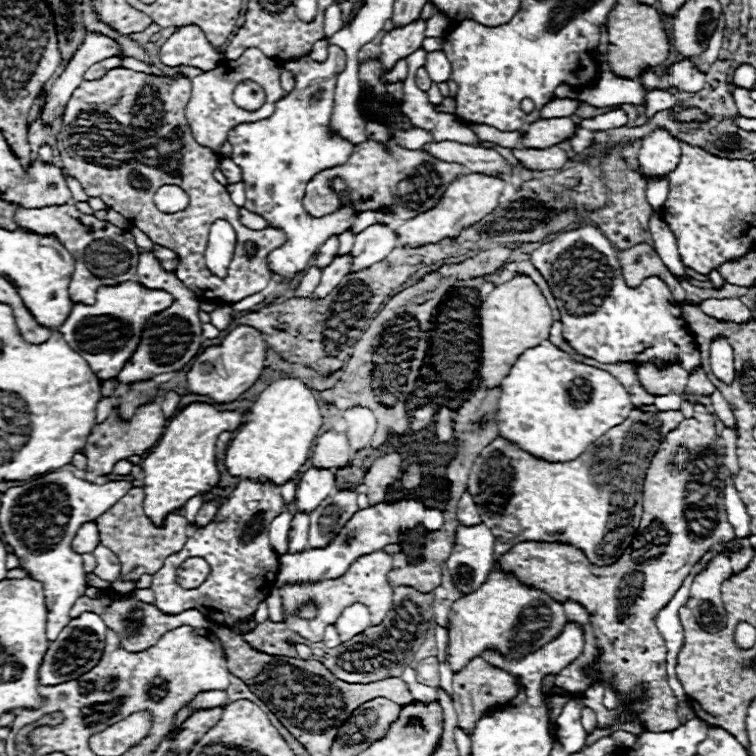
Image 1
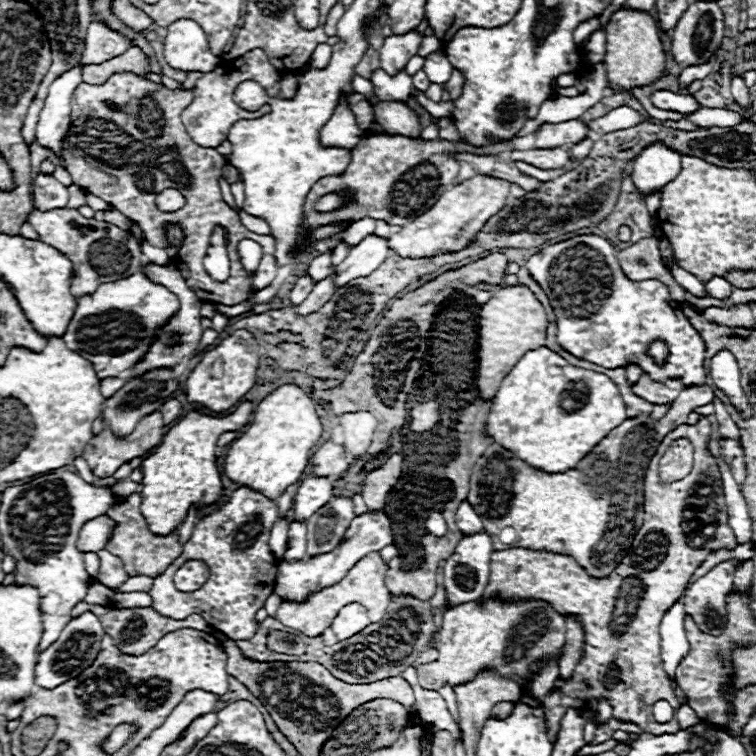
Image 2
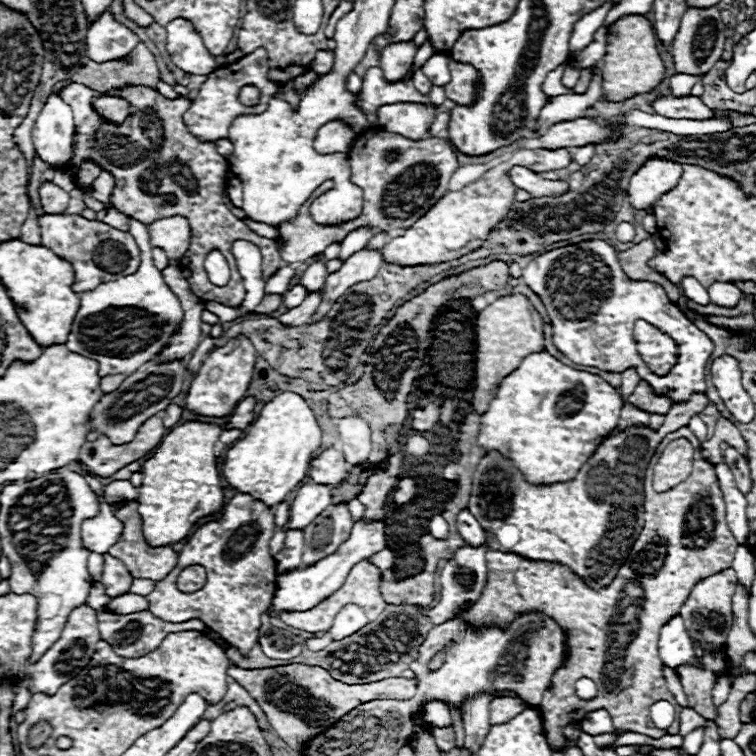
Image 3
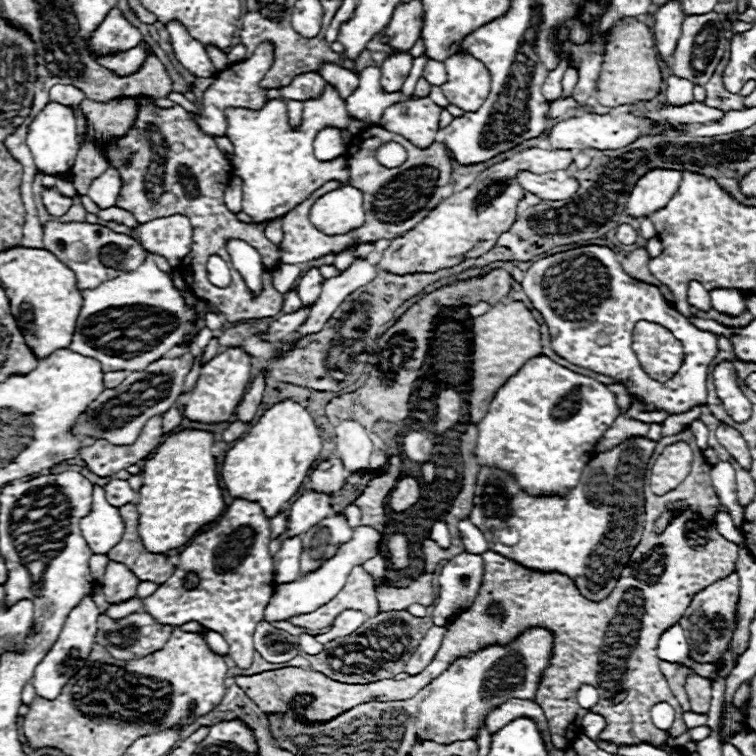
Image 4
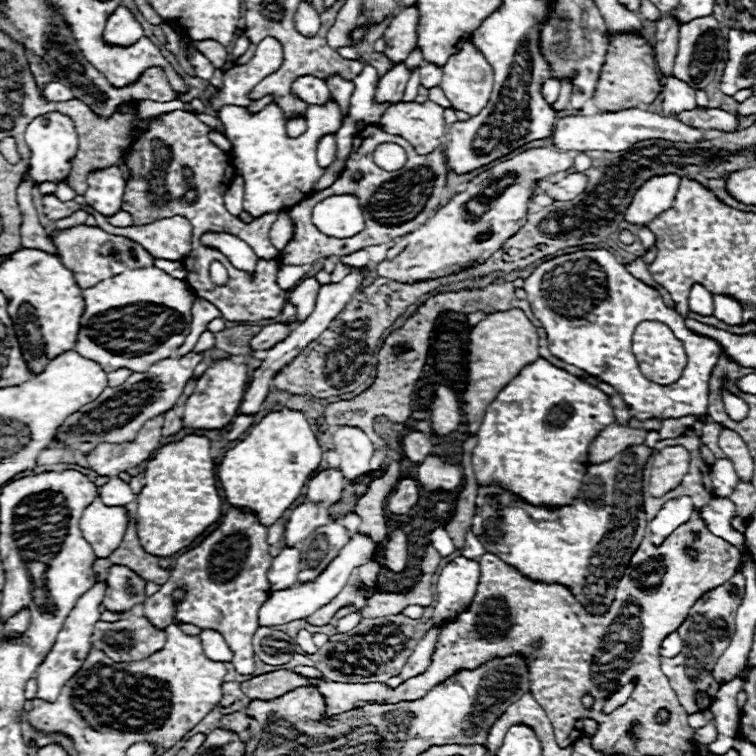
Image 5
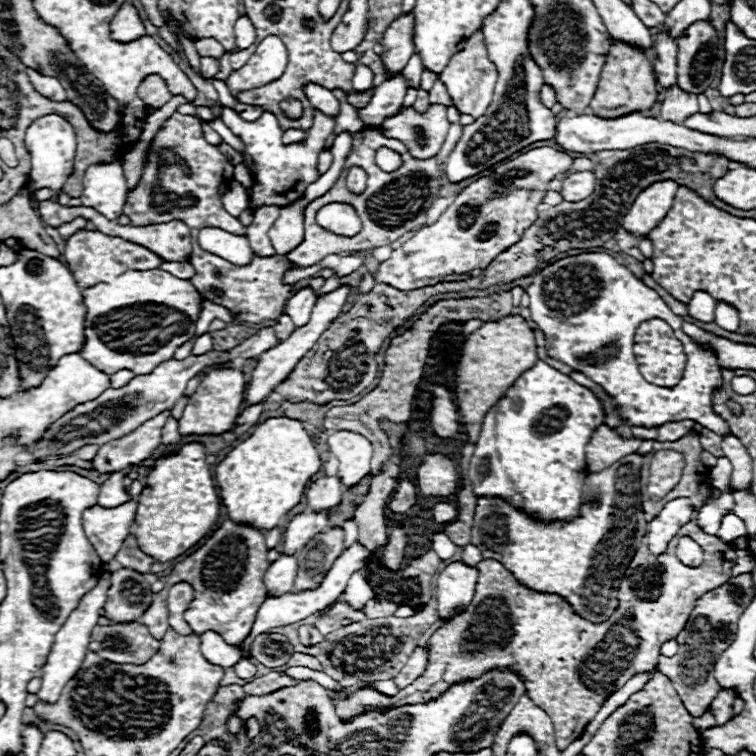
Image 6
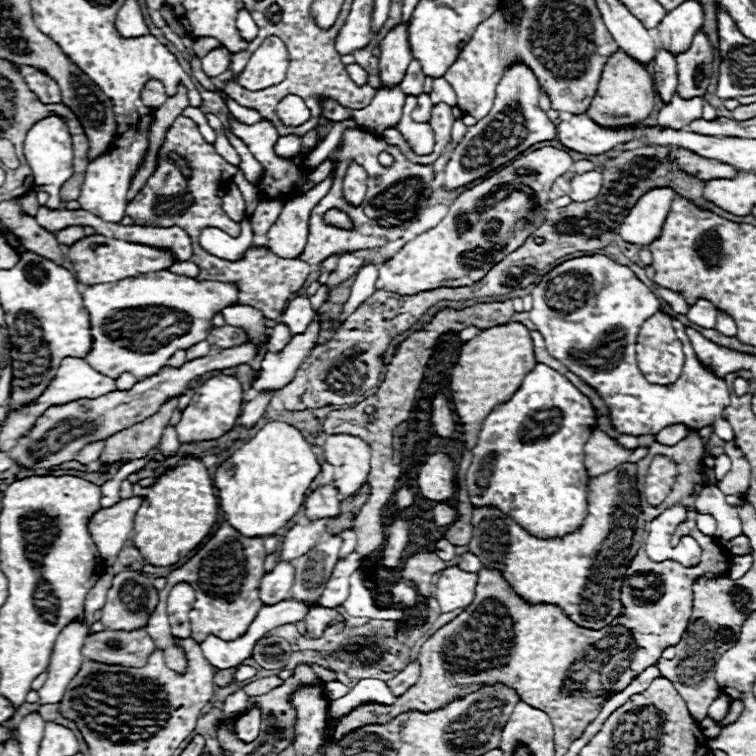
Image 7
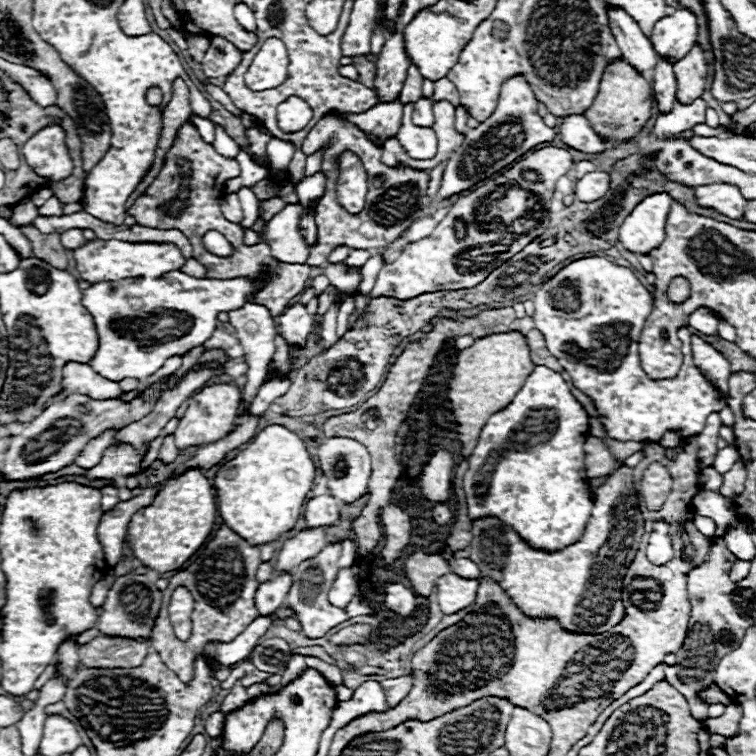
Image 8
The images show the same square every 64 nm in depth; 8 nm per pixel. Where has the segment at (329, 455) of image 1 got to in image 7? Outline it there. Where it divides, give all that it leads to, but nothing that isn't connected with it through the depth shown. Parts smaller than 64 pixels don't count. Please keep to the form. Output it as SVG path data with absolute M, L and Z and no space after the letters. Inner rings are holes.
M328 484L306 498L306 516L308 520L336 518L340 514L340 502L342 502L342 496L334 488L334 484Z

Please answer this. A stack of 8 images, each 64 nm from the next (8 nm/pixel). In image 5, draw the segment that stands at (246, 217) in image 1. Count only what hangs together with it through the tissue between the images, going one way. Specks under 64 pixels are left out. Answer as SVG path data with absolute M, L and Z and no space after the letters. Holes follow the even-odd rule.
M282 210L278 220L270 228L270 240L278 250L284 250L286 244L294 238L294 222L290 218L290 210Z

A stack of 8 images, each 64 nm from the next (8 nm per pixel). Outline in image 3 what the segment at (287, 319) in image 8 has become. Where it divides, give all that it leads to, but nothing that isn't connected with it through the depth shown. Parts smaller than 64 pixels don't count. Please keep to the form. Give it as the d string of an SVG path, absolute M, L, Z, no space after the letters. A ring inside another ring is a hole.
M314 262L304 274L302 274L302 278L300 278L300 284L308 290L308 294L312 294L312 292L318 292L318 290L322 290L322 286L324 286L324 282L326 282L326 266L324 266L324 262Z

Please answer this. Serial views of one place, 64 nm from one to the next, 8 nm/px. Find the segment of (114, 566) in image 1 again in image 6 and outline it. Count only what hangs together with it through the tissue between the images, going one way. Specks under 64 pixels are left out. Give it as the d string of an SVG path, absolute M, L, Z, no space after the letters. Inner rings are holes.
M122 568L110 576L110 582L112 586L108 590L104 616L114 624L140 620L152 602L152 590L146 576L130 568Z

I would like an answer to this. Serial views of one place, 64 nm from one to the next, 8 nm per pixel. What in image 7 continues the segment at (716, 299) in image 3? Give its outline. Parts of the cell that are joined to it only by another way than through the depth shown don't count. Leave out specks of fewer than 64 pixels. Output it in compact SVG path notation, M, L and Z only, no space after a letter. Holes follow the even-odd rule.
M718 310L716 330L718 330L718 332L722 332L724 336L736 336L736 324L734 324L734 320L732 320L726 312L720 312L720 310Z

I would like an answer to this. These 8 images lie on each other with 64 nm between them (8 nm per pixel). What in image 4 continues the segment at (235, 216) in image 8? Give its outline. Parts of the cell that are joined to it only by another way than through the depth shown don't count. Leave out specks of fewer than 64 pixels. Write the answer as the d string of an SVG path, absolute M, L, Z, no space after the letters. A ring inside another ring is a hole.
M238 176L230 178L228 188L224 190L224 202L230 212L238 214L242 210L242 180Z

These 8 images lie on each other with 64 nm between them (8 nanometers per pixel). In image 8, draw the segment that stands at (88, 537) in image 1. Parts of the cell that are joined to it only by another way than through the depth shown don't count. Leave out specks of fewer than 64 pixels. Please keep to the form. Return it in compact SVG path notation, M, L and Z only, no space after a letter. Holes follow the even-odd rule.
M160 482L160 486L152 486L152 488L146 488L144 494L128 500L128 502L118 502L114 510L110 512L104 512L102 516L102 522L98 526L98 538L104 546L104 558L110 566L114 566L120 556L122 556L122 550L124 550L124 536L126 536L126 530L128 530L128 524L132 520L132 516L140 510L140 508L146 508L150 506L150 502L154 500L156 492L166 484Z

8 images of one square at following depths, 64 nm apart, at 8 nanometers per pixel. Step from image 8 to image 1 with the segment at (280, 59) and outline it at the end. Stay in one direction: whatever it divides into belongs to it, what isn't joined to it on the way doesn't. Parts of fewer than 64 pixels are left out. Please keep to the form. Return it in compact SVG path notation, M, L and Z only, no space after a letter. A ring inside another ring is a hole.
M248 48L238 60L222 60L218 68L210 70L210 72L202 72L200 76L196 76L192 80L192 98L186 106L186 120L190 122L194 140L206 148L212 148L218 152L218 148L226 142L226 134L242 124L242 122L256 122L262 118L268 118L274 112L274 104L278 98L284 98L286 92L280 86L280 66L266 58L258 48ZM242 80L252 80L256 84L260 84L266 92L266 102L262 108L248 112L238 108L232 102L232 92L236 88L236 84L240 84Z

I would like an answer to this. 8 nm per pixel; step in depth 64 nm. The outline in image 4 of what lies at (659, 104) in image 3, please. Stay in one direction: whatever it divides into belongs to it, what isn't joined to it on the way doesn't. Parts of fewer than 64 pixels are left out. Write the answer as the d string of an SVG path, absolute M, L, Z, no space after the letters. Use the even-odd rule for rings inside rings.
M692 102L686 106L664 106L658 112L660 118L670 120L670 122L694 122L694 124L702 124L702 122L716 122L724 118L724 112L718 108L708 108L702 102Z

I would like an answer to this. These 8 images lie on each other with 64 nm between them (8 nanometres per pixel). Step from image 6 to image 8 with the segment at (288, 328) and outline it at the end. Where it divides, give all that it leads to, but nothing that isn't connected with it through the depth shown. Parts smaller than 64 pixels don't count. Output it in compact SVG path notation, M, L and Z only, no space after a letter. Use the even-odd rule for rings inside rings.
M276 336L276 354L274 354L274 366L284 372L284 374L290 374L292 372L292 366L290 366L290 360L288 360L288 346L286 342Z

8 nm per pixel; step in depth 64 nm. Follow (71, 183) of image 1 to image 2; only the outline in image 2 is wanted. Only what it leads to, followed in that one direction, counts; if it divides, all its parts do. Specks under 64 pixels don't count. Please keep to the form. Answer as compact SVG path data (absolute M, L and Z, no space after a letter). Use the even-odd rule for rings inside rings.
M72 184L72 186L68 188L68 192L70 192L68 208L72 208L72 210L78 210L80 206L84 206L84 204L86 204L86 192L84 192L80 186Z

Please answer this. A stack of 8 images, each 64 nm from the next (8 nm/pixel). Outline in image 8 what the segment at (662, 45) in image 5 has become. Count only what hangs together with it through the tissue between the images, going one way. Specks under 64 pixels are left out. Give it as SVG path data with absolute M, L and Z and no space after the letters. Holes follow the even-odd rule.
M660 58L660 62L654 68L652 76L652 90L654 90L654 102L658 112L670 112L676 102L676 78L672 72L672 64Z

